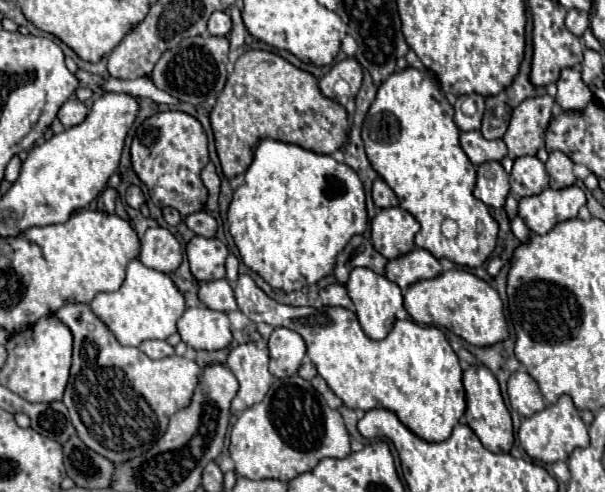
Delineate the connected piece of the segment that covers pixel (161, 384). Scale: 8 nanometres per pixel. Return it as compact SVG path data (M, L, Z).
M65 304L53 316L61 320L73 334L73 364L69 384L63 394L63 404L71 414L71 422L81 442L111 462L125 462L127 458L147 452L151 444L163 436L169 416L191 404L203 368L193 360L185 360L183 356L173 354L161 360L151 360L139 348L121 346L115 342L115 336L107 330L107 326L103 326L103 322L91 314L87 304Z

